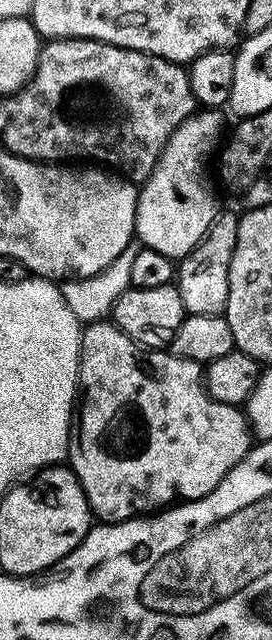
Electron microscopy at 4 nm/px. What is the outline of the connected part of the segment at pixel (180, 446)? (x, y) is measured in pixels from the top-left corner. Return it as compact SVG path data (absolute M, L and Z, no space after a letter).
M114 321L93 322L84 329L83 354L79 357L79 384L81 401L77 406L77 429L74 431L71 443L69 466L79 478L81 488L91 505L92 515L100 523L130 522L132 518L151 516L176 505L180 500L200 502L205 496L209 496L209 492L213 492L219 487L227 479L233 467L243 463L253 449L253 441L251 442L253 432L244 411L229 404L221 404L216 398L211 397L207 390L205 370L200 363L178 358L177 355L170 352L141 349L132 338L125 336L119 330Z

